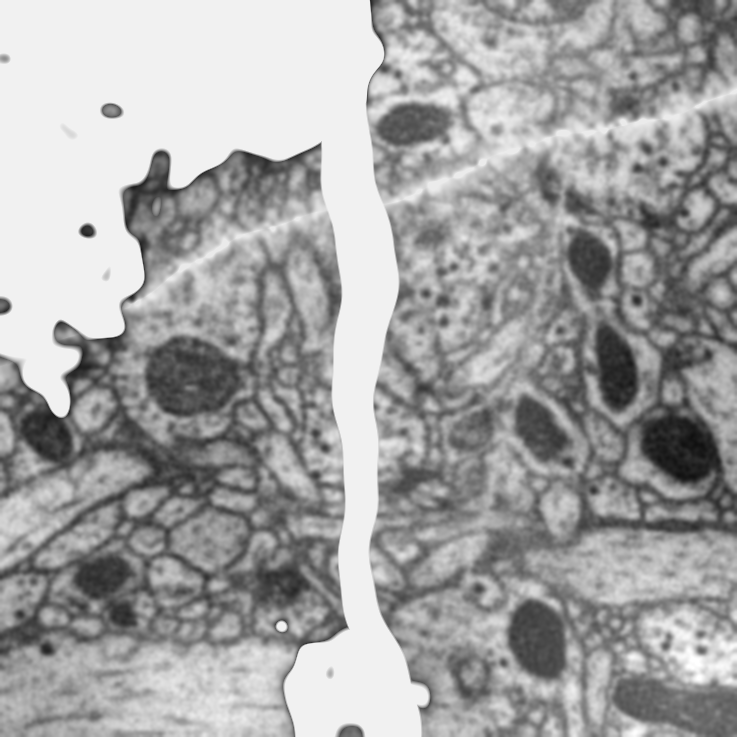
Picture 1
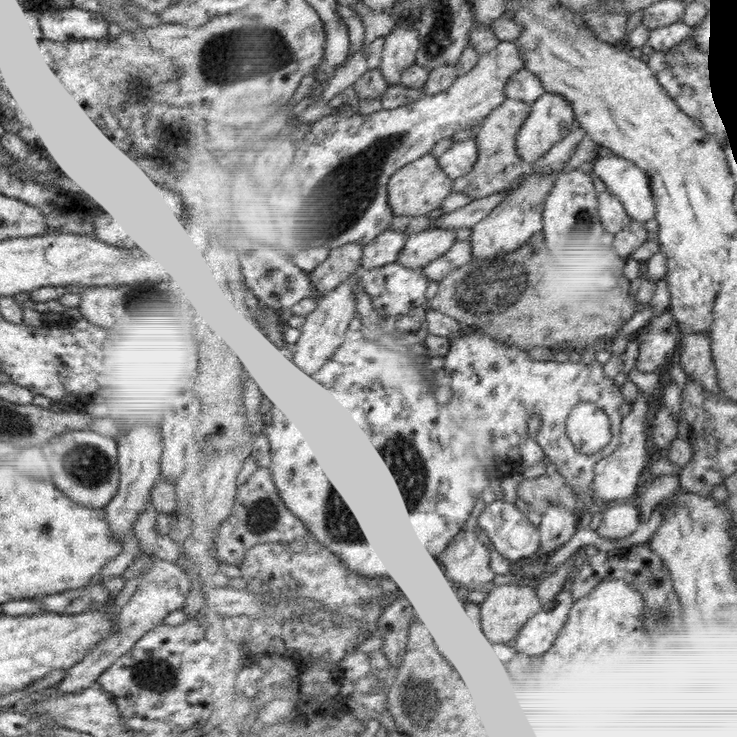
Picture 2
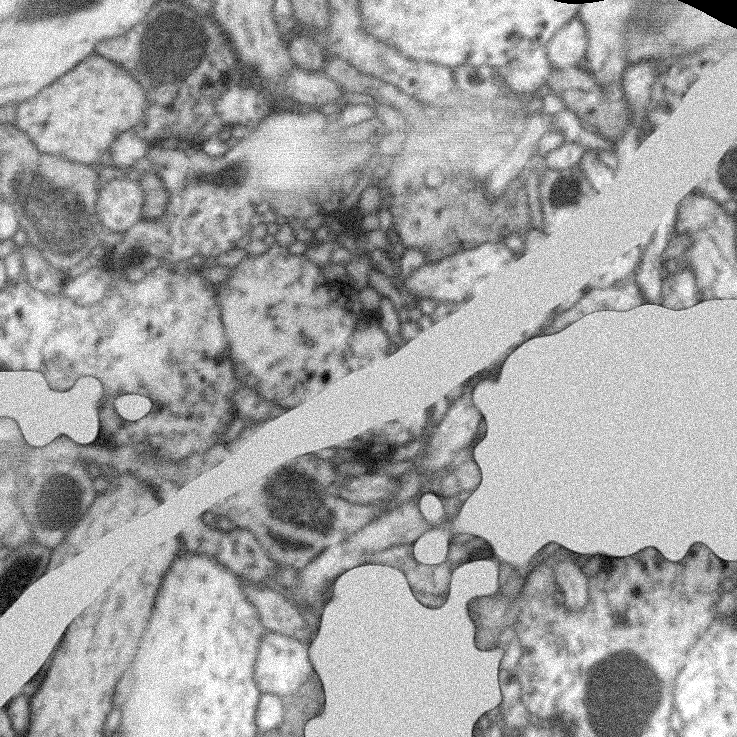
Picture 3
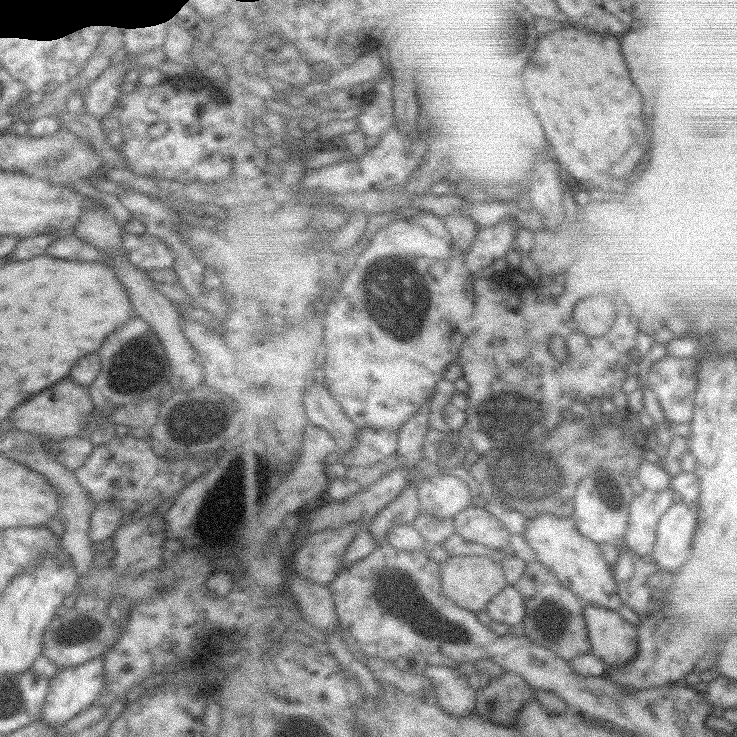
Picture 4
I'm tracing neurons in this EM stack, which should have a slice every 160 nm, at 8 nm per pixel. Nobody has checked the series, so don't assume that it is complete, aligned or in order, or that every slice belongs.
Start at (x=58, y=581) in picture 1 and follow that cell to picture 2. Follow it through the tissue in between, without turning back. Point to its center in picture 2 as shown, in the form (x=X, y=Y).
(x=499, y=165)

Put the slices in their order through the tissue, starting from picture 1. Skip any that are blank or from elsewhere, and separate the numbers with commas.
1, 4, 2, 3

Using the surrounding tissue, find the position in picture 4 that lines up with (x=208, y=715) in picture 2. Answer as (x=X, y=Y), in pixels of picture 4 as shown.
(x=218, y=109)

